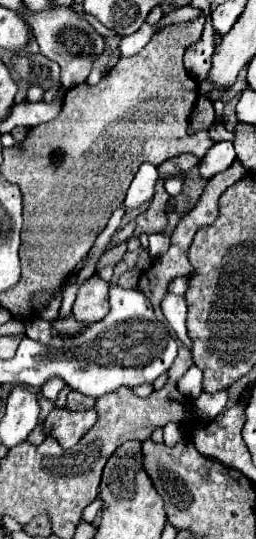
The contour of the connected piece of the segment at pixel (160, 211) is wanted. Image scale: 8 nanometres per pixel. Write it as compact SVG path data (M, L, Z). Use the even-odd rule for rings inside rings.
M164 180L156 182L156 194L148 206L146 212L142 212L136 218L136 232L134 236L138 236L140 232L146 234L154 234L154 232L162 232L166 228L166 202L168 202L168 194L164 190Z

